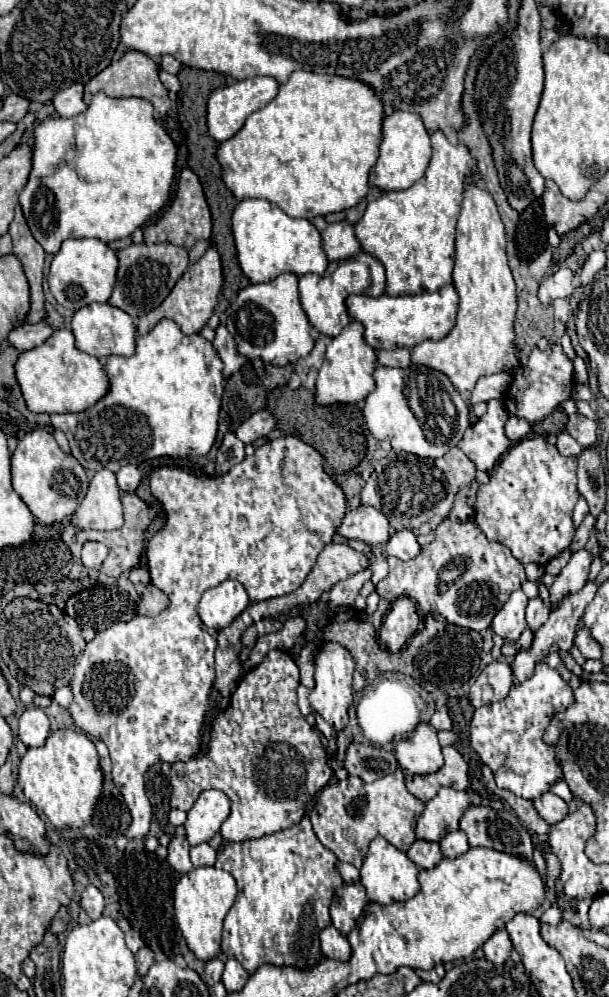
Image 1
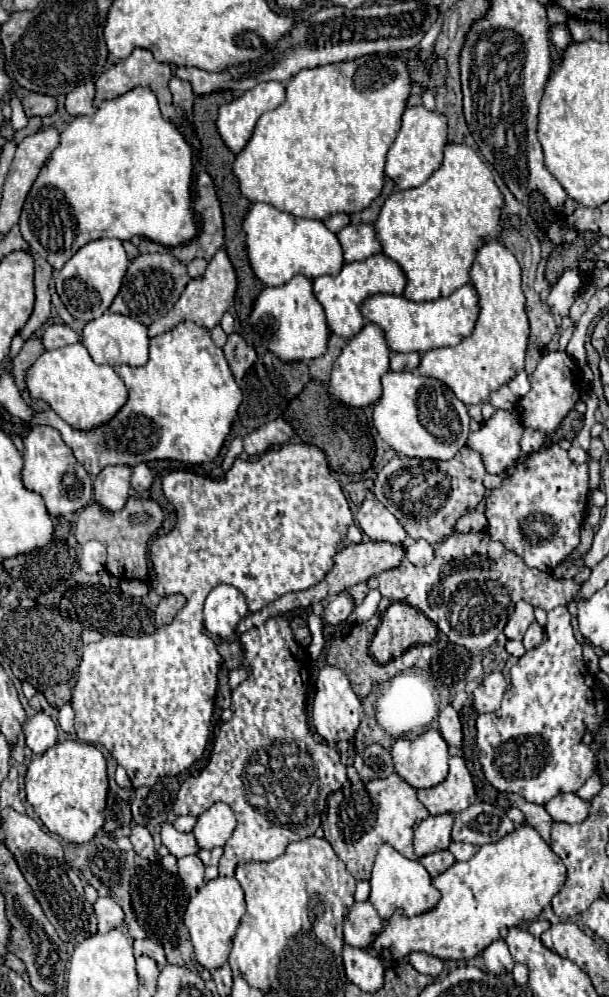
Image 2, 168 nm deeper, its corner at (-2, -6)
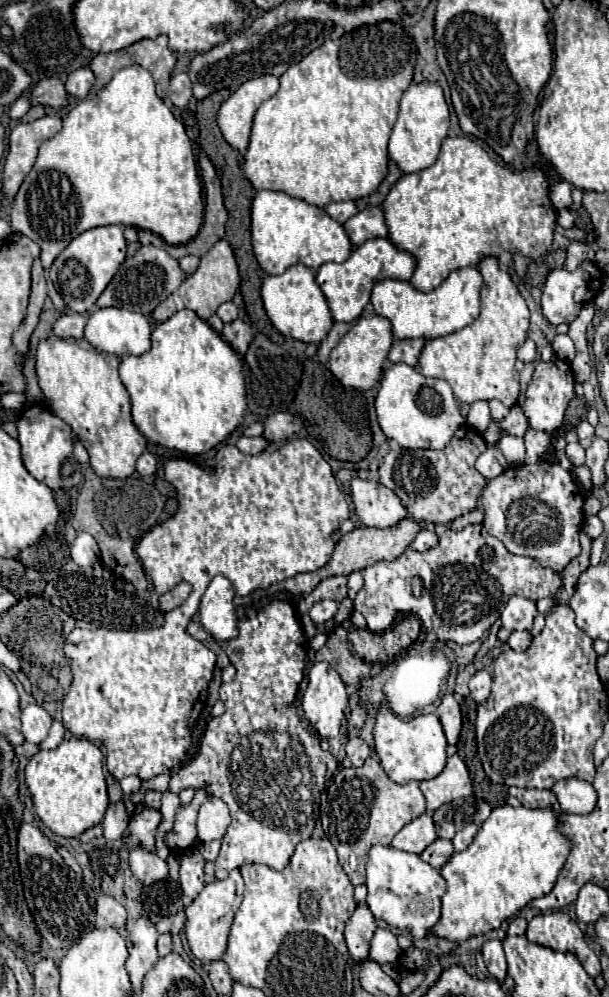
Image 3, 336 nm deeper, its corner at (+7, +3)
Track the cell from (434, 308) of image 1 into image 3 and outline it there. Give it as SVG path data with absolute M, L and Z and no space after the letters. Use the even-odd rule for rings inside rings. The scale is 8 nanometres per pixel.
M474 266L452 272L436 290L428 294L418 292L404 280L382 280L374 284L370 304L376 314L390 320L392 334L396 338L438 338L462 330L476 320L480 312L480 286L482 276Z

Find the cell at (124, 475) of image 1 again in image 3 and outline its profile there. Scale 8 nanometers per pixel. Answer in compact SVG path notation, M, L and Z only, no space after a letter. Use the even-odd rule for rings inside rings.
M144 452L136 462L136 472L140 476L152 476L156 472L156 458L150 452Z

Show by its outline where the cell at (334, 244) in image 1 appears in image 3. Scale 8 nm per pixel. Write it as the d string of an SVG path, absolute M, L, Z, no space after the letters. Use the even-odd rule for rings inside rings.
M380 206L376 208L366 208L354 214L344 222L344 230L352 242L352 246L360 246L370 238L386 236L386 224L384 224L384 214Z

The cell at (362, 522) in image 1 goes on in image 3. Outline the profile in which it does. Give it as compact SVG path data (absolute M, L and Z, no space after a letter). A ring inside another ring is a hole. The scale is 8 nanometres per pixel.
M352 480L352 500L356 516L370 528L392 528L406 518L406 508L386 486L370 480Z

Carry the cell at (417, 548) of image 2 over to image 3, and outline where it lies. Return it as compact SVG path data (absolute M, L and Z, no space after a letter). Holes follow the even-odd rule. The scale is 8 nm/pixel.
M422 528L422 530L418 532L418 536L414 538L414 542L410 544L410 548L416 550L416 552L426 552L426 550L434 548L436 544L438 544L436 532L434 532L432 528Z

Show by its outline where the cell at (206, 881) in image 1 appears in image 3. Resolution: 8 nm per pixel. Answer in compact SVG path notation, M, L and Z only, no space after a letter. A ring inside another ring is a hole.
M232 870L228 874L228 878L224 880L214 880L204 884L204 890L194 898L194 902L190 906L186 906L186 938L188 938L188 946L190 952L202 960L202 962L214 962L220 960L222 954L226 952L226 942L228 942L228 934L230 934L230 926L234 920L234 914L238 910L238 906L242 904L242 892L244 892L244 882L238 870Z

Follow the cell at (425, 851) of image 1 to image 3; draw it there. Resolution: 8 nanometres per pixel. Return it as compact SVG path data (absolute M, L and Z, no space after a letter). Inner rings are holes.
M438 838L438 840L434 840L434 842L420 854L420 858L422 858L424 862L428 862L430 866L434 866L434 868L442 868L442 866L448 862L448 858L452 856L452 852L454 852L452 842Z

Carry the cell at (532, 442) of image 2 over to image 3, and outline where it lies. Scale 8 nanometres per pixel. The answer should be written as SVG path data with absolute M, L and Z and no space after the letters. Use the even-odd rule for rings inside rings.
M528 428L524 434L524 444L526 444L526 462L538 462L550 446L550 436L546 432Z

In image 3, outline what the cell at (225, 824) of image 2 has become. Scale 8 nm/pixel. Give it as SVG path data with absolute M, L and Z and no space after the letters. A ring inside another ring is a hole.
M210 796L198 812L198 838L202 842L212 842L212 840L222 840L222 836L226 834L226 828L230 824L230 812L228 806L220 800Z

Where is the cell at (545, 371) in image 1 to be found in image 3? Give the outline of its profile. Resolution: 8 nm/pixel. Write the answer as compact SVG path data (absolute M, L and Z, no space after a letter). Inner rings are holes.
M552 356L548 362L536 360L532 382L528 384L526 392L520 396L518 406L522 406L522 412L526 414L526 418L530 422L530 428L552 434L554 430L558 430L562 426L564 410L566 410L570 398L574 398L574 374L572 374L572 368L570 368L570 364L566 360L560 360L558 356Z

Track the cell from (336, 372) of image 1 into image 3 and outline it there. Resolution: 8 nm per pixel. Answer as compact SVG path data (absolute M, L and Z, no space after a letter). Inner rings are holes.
M362 316L350 330L348 334L338 342L338 346L332 350L330 360L328 360L328 368L334 374L334 378L346 386L346 388L354 388L354 390L370 390L372 386L378 384L380 376L382 376L382 364L388 356L388 350L392 346L392 330L390 330L390 322L382 316Z

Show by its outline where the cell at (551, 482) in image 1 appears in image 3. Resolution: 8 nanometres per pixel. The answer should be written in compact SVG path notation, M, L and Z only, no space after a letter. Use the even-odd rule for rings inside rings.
M558 460L510 466L482 490L484 530L504 542L506 550L538 560L544 568L564 570L580 554L578 532L582 528L584 498L572 474Z

